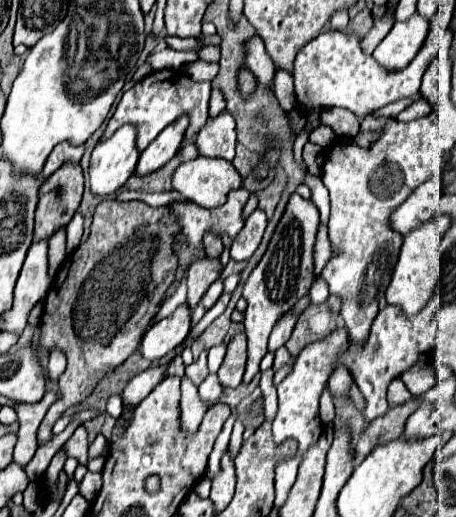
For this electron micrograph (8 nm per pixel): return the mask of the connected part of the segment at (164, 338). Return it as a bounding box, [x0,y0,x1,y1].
[140,304,190,362]

